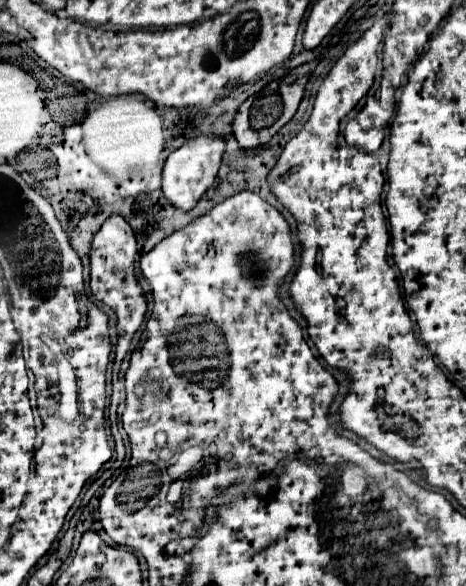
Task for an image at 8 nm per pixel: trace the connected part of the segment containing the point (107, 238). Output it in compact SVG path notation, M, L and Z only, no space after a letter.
M120 215L108 217L92 241L90 289L92 289L92 295L96 299L100 299L104 305L110 303L110 307L118 315L118 345L116 345L114 367L118 367L122 363L122 359L128 351L130 339L134 337L134 333L138 331L138 327L142 325L144 315L146 315L146 293L138 285L136 273L134 273L134 257L136 255L138 255L138 245L136 245L132 227Z

